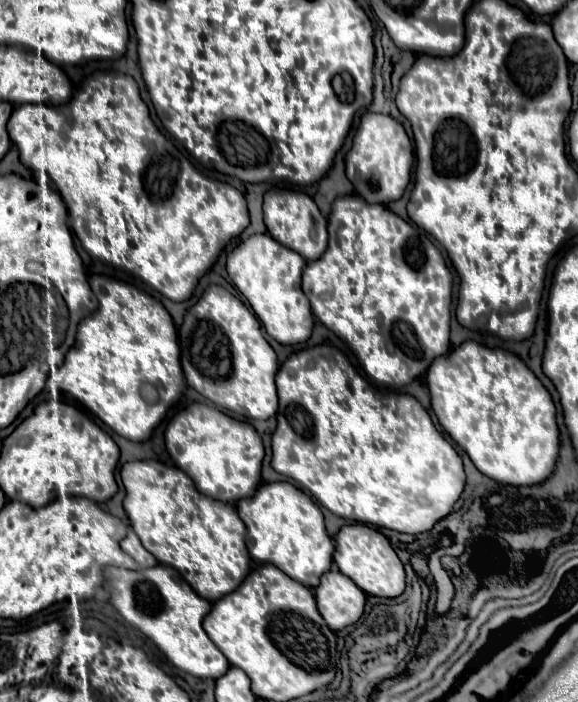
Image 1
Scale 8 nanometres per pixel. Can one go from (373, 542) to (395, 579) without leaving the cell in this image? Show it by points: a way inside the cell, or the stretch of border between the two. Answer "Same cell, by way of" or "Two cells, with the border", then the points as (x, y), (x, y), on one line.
Same cell, by way of (379, 557)

